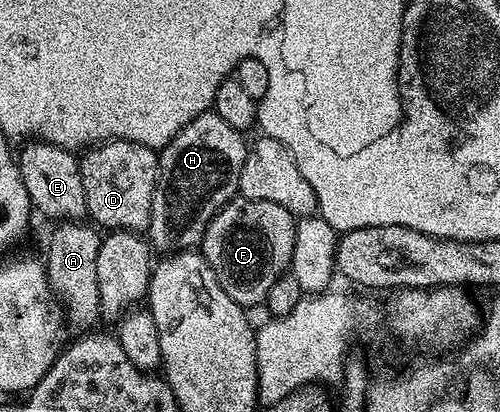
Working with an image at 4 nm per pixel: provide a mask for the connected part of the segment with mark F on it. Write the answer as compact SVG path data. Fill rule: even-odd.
M236 196L213 219L203 235L201 255L209 262L213 274L217 274L217 282L233 298L233 302L244 306L262 305L269 294L269 286L277 282L291 267L293 248L295 246L295 217L285 206L277 206L277 202L250 200L244 196Z

